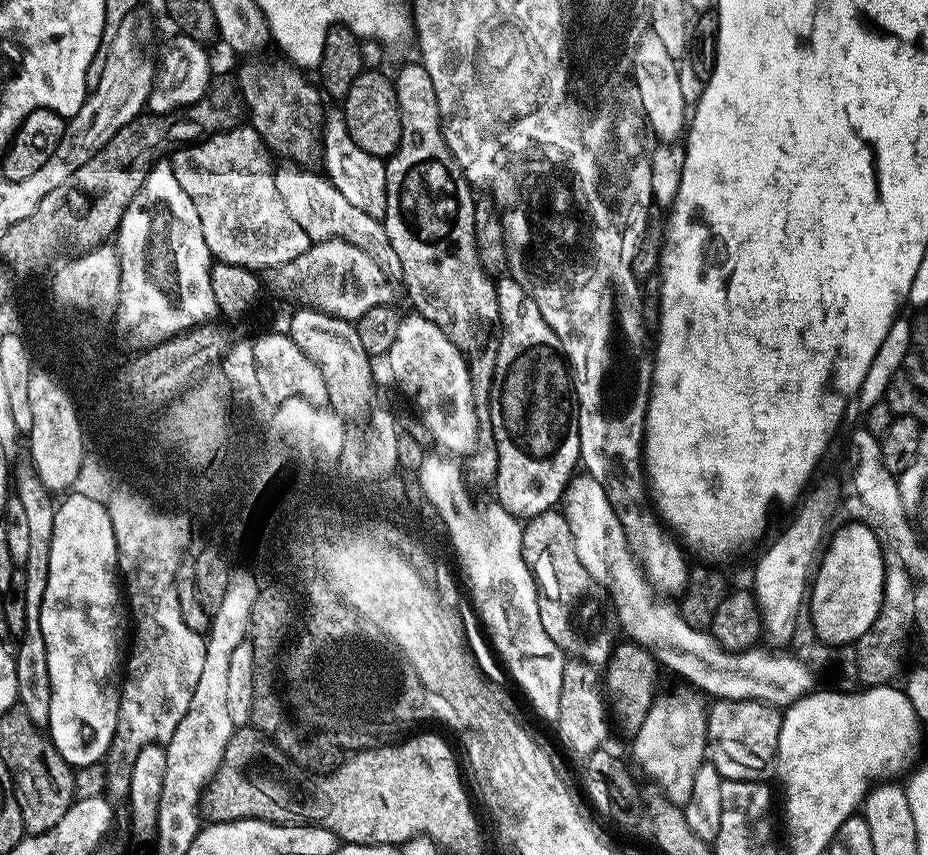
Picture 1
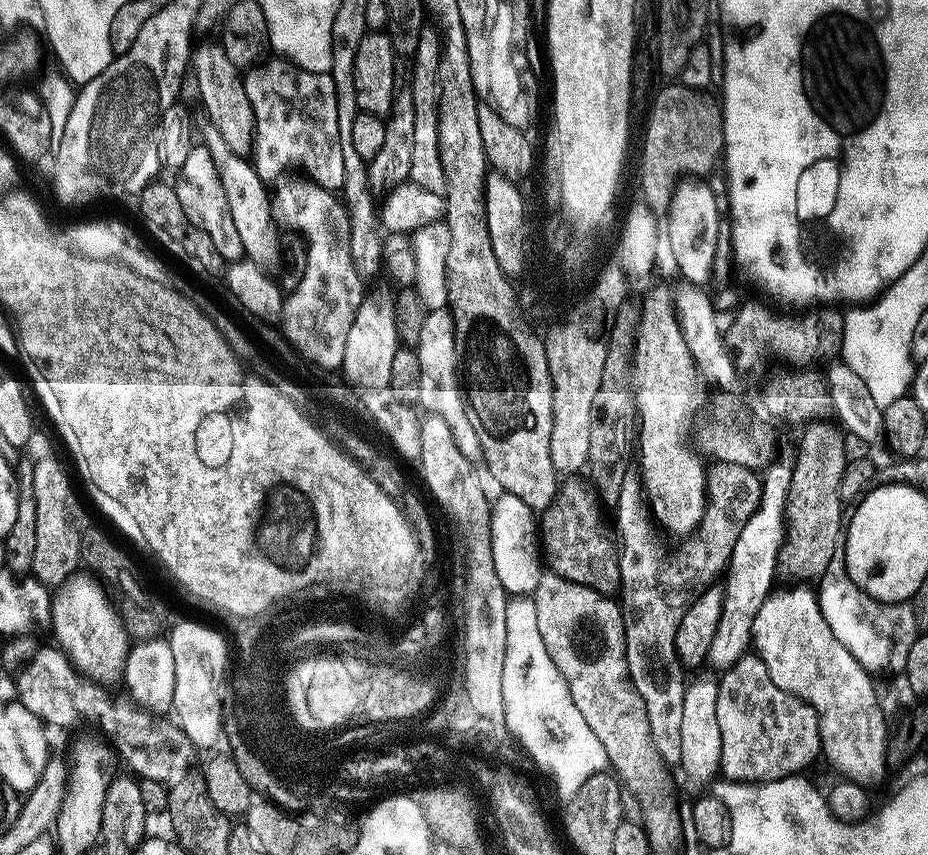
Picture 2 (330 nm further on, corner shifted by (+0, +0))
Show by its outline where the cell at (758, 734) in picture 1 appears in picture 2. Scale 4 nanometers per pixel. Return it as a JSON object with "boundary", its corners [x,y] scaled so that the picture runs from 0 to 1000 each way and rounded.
{"boundary":[[[803,765],[784,781],[779,782],[772,806],[774,807],[774,858],[776,860],[776,903],[783,911],[818,917],[827,912],[843,911],[863,904],[864,898],[875,892],[884,877],[884,842],[874,823],[860,818],[856,812],[834,802],[825,779],[818,767]]]}

